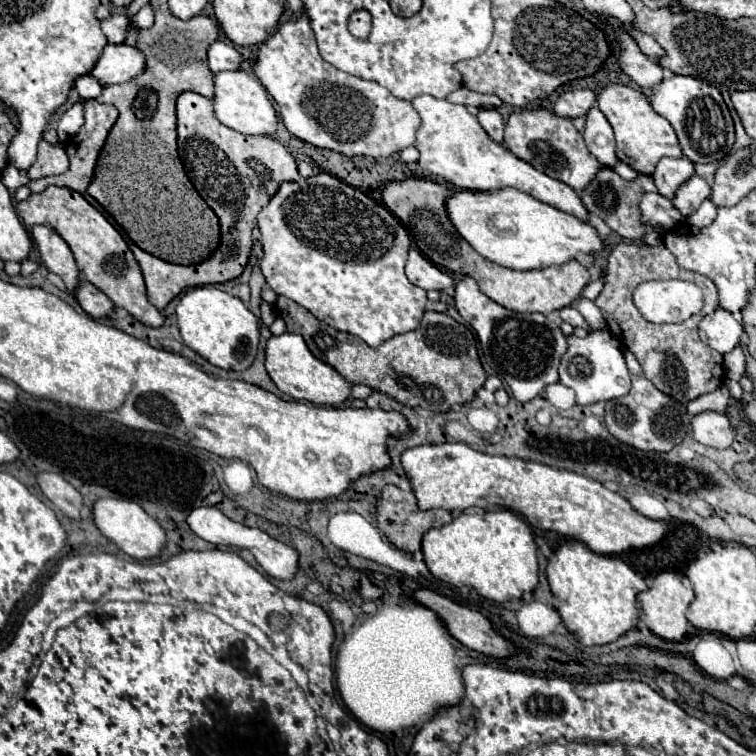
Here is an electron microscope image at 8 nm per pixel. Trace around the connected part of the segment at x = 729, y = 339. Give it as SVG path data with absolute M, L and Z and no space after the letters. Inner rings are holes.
M718 307L712 315L706 315L700 321L698 331L700 331L700 339L708 347L726 355L736 345L740 345L740 337L744 333L744 327L742 327L742 323L738 323L734 319L734 315L730 311Z

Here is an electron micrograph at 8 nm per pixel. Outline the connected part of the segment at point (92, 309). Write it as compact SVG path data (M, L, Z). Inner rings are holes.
M80 281L80 287L76 289L76 299L90 317L100 319L100 317L110 317L114 313L114 303L88 281Z

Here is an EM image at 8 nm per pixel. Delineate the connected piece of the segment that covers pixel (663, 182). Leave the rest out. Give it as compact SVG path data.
M662 157L656 165L656 171L652 175L658 193L672 199L676 189L686 183L694 175L694 163L686 157L672 159L672 157Z

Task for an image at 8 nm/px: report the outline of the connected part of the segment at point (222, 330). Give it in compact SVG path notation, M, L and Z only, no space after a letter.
M214 285L190 288L182 294L180 303L176 305L176 317L184 345L212 365L232 371L244 371L252 365L260 341L260 323L258 317L238 297L216 289Z

